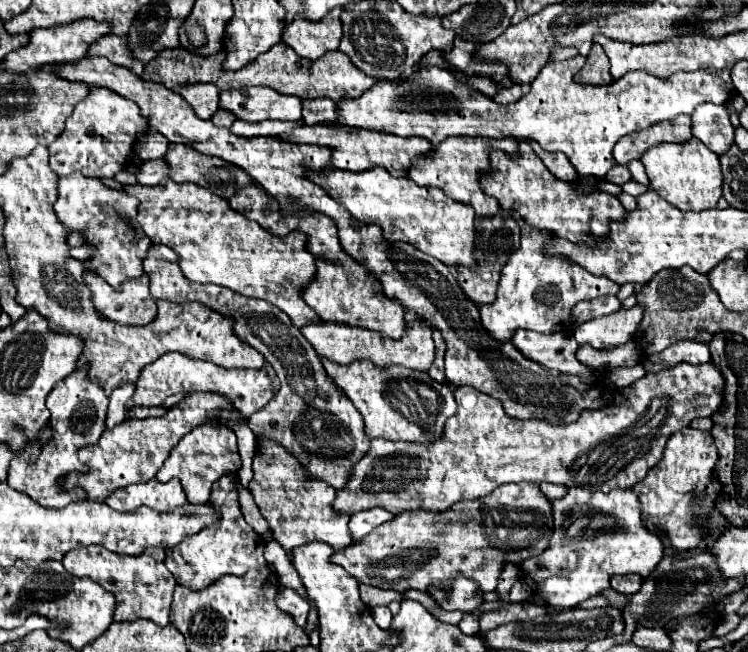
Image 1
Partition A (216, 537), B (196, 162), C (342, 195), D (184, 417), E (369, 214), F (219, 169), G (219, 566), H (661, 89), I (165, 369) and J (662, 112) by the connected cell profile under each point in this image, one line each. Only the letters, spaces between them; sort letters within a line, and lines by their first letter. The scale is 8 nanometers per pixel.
A G
B F
C E
D
H J
I

